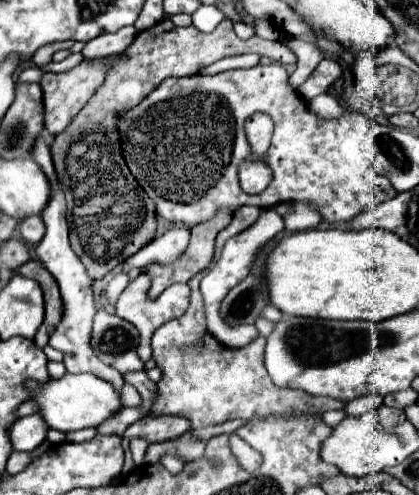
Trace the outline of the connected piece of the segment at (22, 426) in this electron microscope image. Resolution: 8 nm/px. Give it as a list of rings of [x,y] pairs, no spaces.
[[[33,414],[33,416],[25,416],[25,418],[15,420],[15,424],[11,426],[11,440],[15,444],[15,450],[31,452],[39,444],[45,442],[47,432],[49,432],[49,426],[43,420],[43,416]]]

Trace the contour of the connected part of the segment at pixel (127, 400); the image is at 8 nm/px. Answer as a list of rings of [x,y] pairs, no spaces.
[[[125,383],[121,390],[121,402],[123,406],[139,407],[142,398],[133,385]]]

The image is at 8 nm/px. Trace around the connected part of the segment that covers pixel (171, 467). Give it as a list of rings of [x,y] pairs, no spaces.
[[[165,455],[160,462],[172,474],[178,474],[183,469],[183,463],[175,455]]]

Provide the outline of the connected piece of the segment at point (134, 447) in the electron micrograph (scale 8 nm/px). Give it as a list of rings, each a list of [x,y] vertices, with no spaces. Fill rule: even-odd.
[[[142,438],[131,439],[130,450],[132,453],[134,463],[136,463],[137,466],[144,463],[144,457],[148,446],[149,446],[149,443]]]

